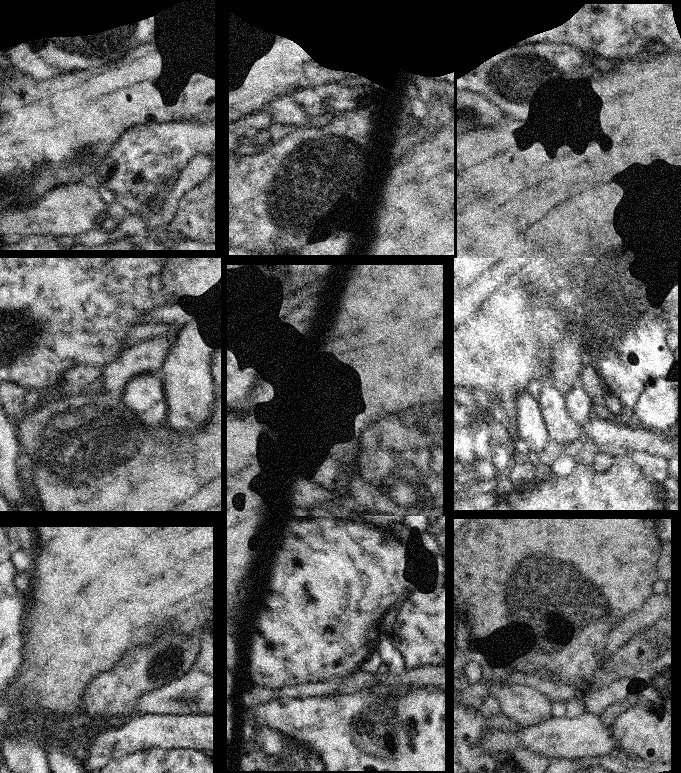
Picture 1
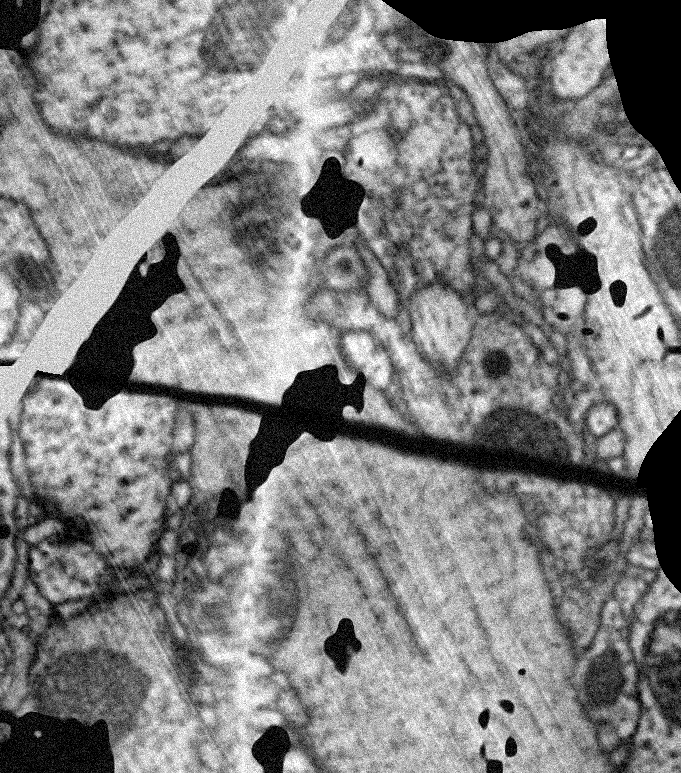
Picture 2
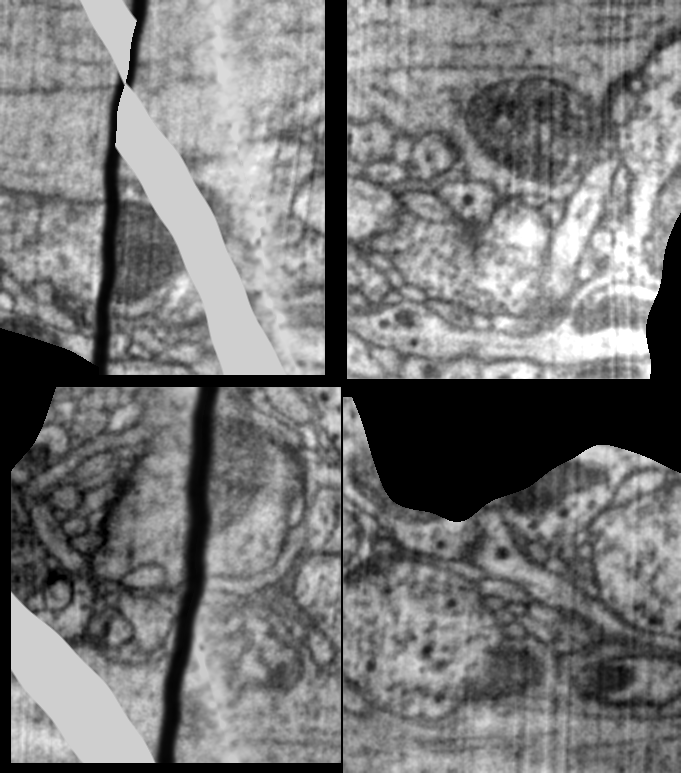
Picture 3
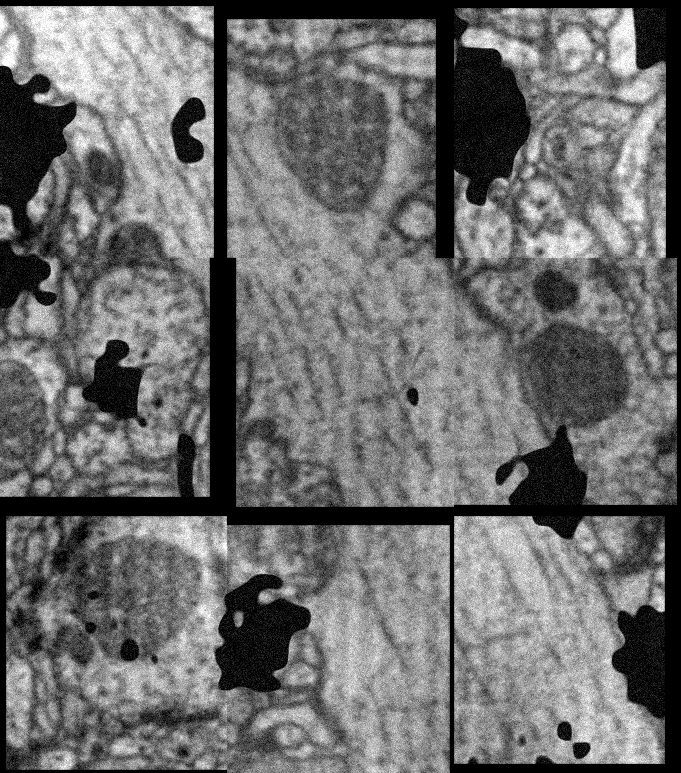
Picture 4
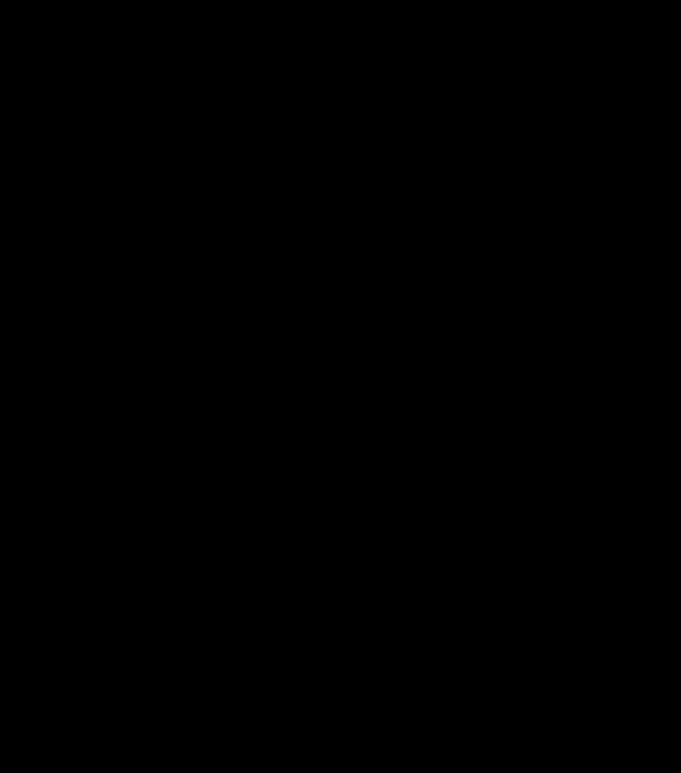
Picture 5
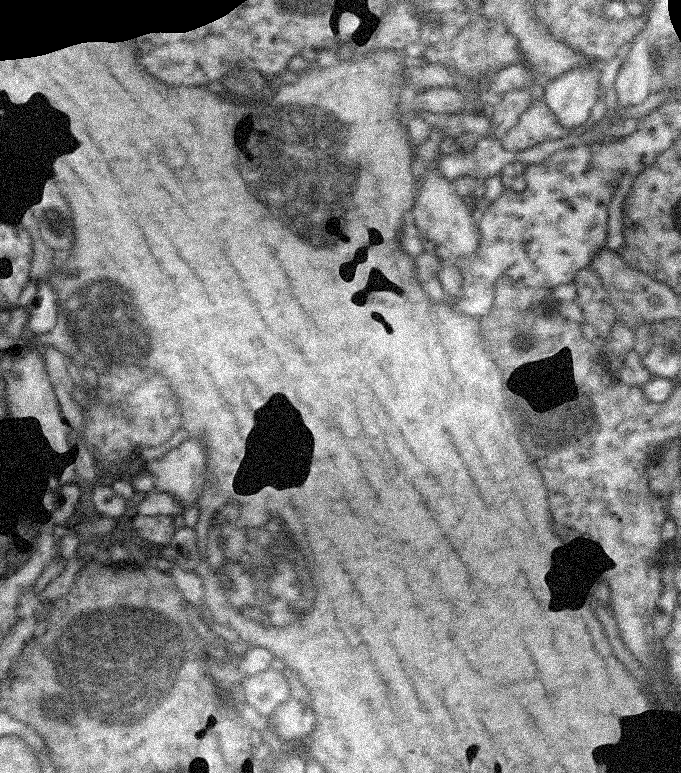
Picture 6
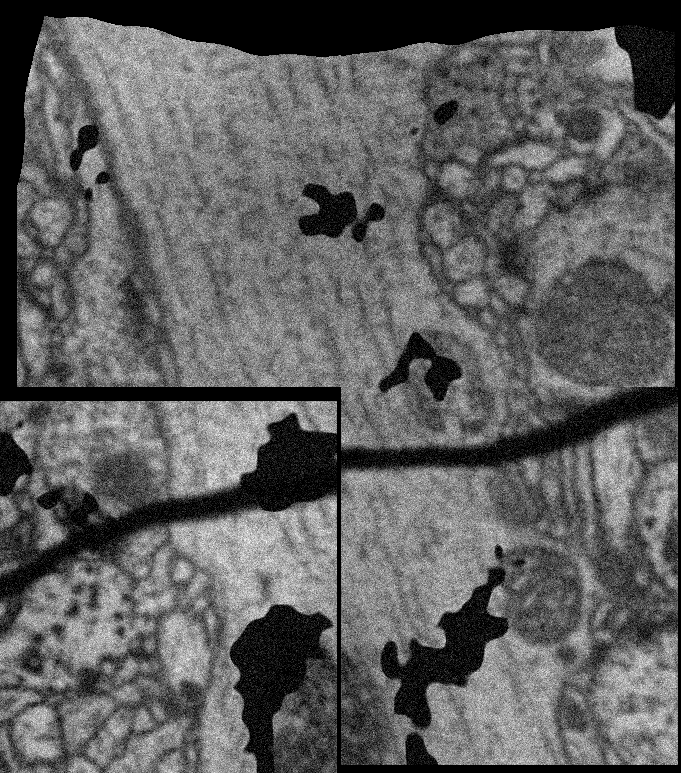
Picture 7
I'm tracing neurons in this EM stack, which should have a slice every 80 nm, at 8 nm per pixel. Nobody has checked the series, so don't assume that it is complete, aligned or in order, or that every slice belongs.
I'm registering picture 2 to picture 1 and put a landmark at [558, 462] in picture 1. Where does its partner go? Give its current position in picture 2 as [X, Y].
[218, 714]

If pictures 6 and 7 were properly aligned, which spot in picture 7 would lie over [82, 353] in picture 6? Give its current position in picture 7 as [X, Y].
[567, 567]

